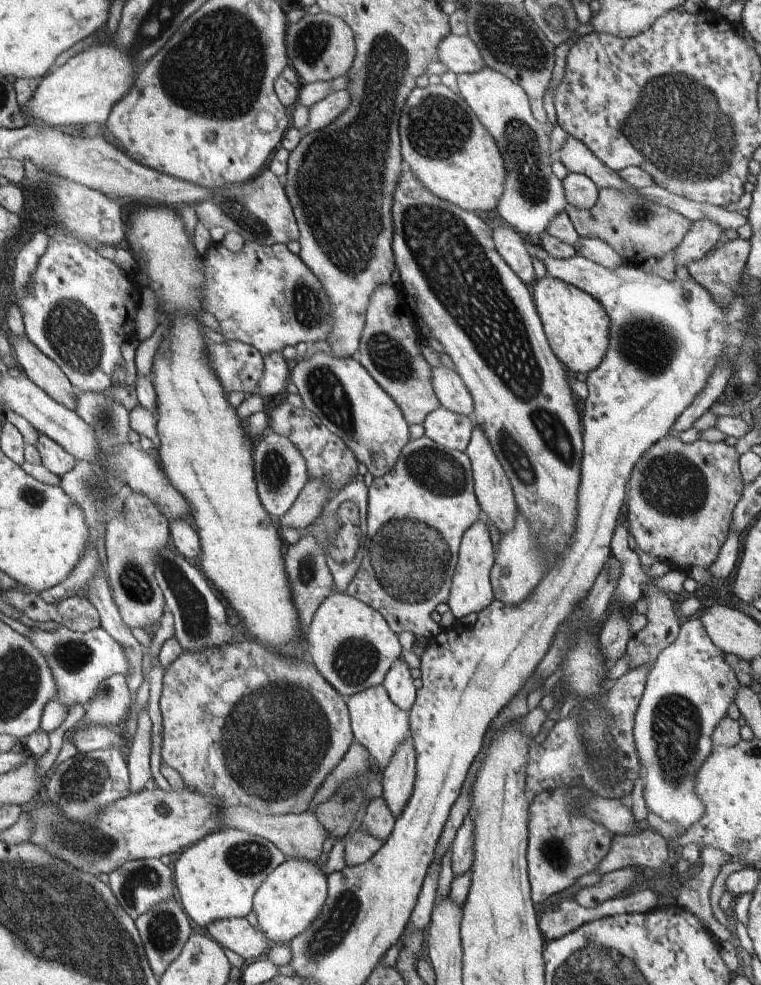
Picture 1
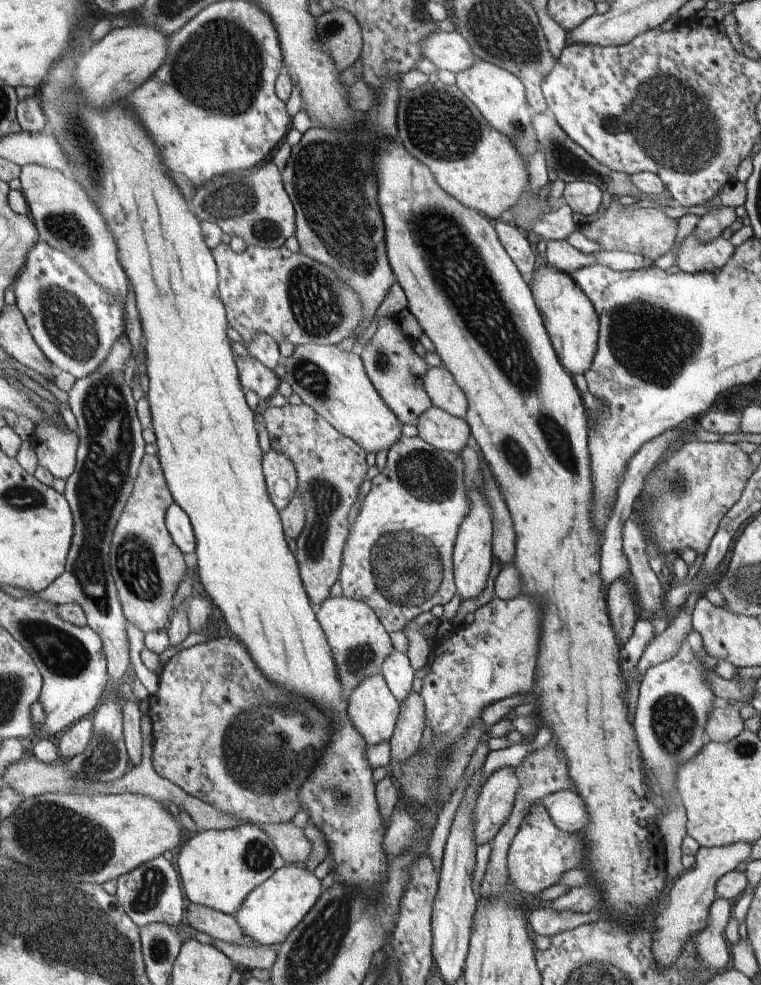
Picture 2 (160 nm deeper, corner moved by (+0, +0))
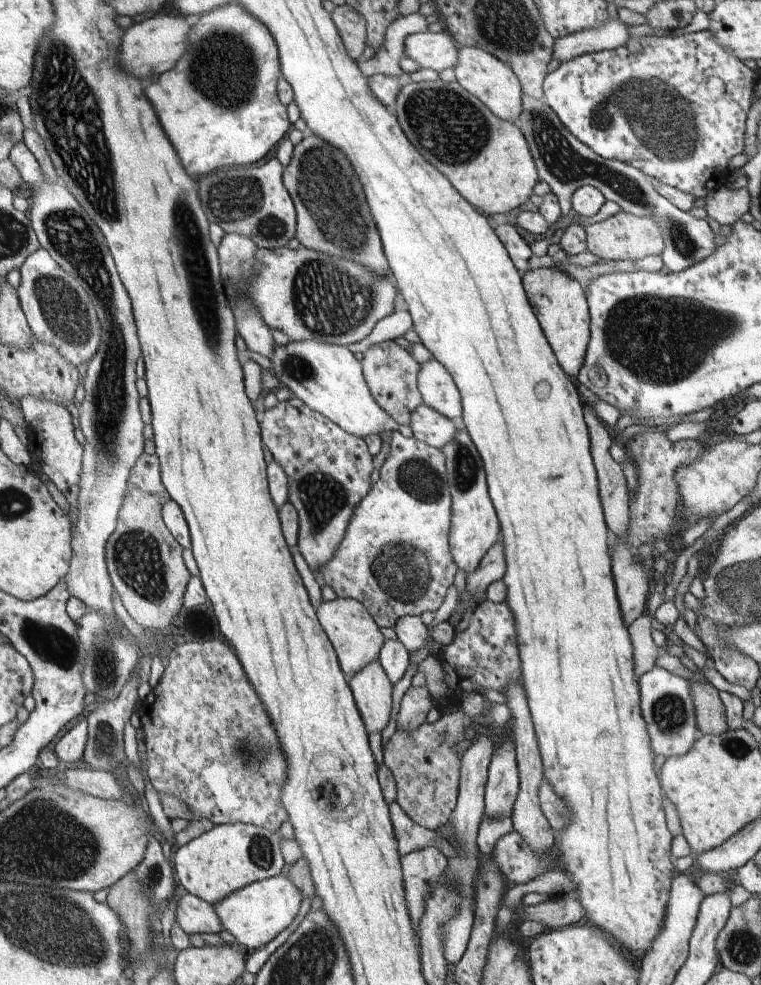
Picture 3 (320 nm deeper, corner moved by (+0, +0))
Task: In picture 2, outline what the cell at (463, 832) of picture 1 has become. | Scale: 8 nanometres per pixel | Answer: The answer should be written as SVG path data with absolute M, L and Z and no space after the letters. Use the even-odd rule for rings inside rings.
M500 768L485 782L474 808L476 848L490 843L508 821L520 786L514 768Z

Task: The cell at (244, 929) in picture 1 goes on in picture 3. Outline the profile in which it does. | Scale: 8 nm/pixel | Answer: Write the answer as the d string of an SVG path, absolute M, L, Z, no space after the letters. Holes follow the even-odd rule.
M187 893L178 900L176 928L192 934L218 934L224 929L215 908L206 900Z

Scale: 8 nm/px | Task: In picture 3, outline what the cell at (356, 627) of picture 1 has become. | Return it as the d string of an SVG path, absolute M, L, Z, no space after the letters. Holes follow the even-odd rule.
M338 597L331 602L323 601L318 611L323 630L335 647L335 651L338 652L339 664L345 676L350 678L360 670L364 670L364 666L379 660L380 650L383 649L386 639L382 635L381 628L372 618L372 614L362 603L352 598Z

